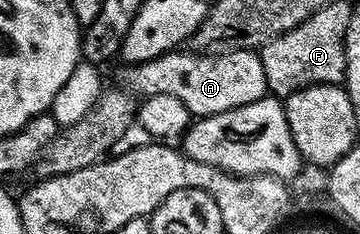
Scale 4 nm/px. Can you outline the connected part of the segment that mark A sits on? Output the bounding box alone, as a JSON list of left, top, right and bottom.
[121,51,270,117]

